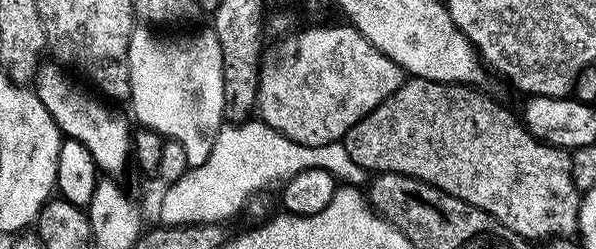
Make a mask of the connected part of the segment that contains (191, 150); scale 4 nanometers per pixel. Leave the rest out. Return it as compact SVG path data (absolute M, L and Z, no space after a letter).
M140 24L130 36L130 92L129 107L143 129L152 130L165 139L182 144L189 167L202 164L214 148L214 140L220 127L225 125L224 97L222 96L222 48L218 44L216 31L200 30L189 38L159 38L155 29Z

